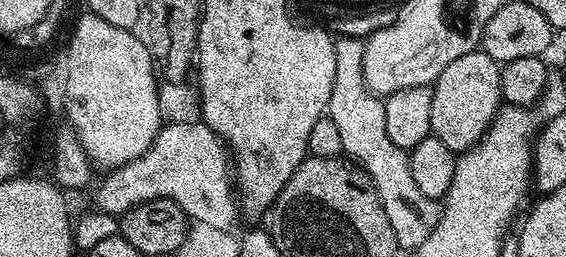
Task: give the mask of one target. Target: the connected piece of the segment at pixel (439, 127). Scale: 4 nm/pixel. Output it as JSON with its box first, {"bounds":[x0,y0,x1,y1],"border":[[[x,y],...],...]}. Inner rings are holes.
{"bounds":[431,49,503,153],"border":[[[481,49],[472,53],[464,53],[464,57],[456,57],[438,80],[433,83],[432,93],[432,125],[431,132],[448,149],[456,153],[471,151],[486,138],[490,124],[497,117],[503,106],[502,90],[500,89],[500,73],[502,68],[488,53]]]}

